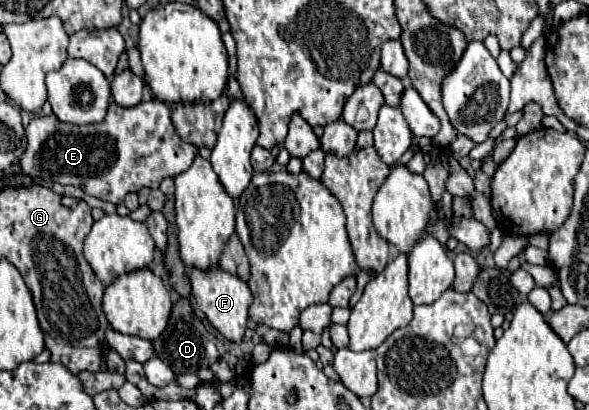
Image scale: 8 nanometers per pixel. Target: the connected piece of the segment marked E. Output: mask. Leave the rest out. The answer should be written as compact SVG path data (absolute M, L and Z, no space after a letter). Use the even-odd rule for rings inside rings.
M114 101L108 107L106 119L102 123L92 125L72 125L62 123L56 115L40 115L26 125L26 151L20 155L18 163L24 175L40 177L60 185L78 185L92 197L110 201L114 205L124 203L126 193L138 193L142 187L156 189L164 177L176 177L186 171L194 157L198 155L198 147L192 143L184 143L170 121L170 109L162 101L142 101L134 107L120 107Z

